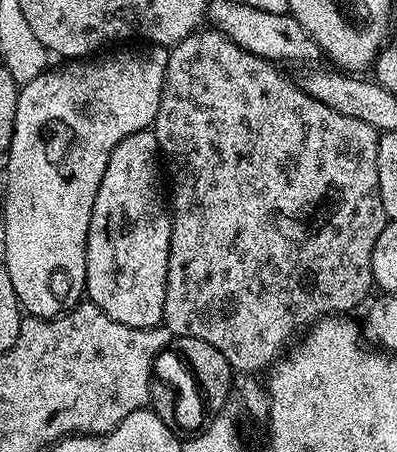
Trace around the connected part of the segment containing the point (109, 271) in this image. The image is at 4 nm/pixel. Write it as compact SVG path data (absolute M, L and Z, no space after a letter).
M152 130L135 132L126 138L110 154L106 172L94 198L90 214L90 230L86 242L86 296L114 322L122 322L131 328L154 328L163 321L166 302L166 278L168 277L168 255L172 213L166 207L166 196L160 193L162 180L162 157Z

